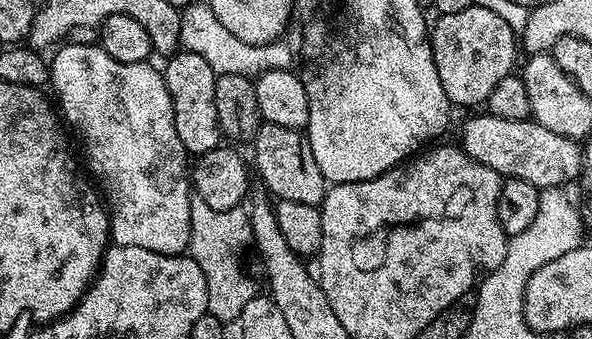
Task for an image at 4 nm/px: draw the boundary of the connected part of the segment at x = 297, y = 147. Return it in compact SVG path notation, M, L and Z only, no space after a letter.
M260 123L253 147L255 147L254 171L257 176L259 171L264 184L262 187L272 197L289 202L322 205L323 196L327 193L329 185L321 174L321 166L317 166L317 158L313 158L313 150L309 146L306 135L300 129Z

